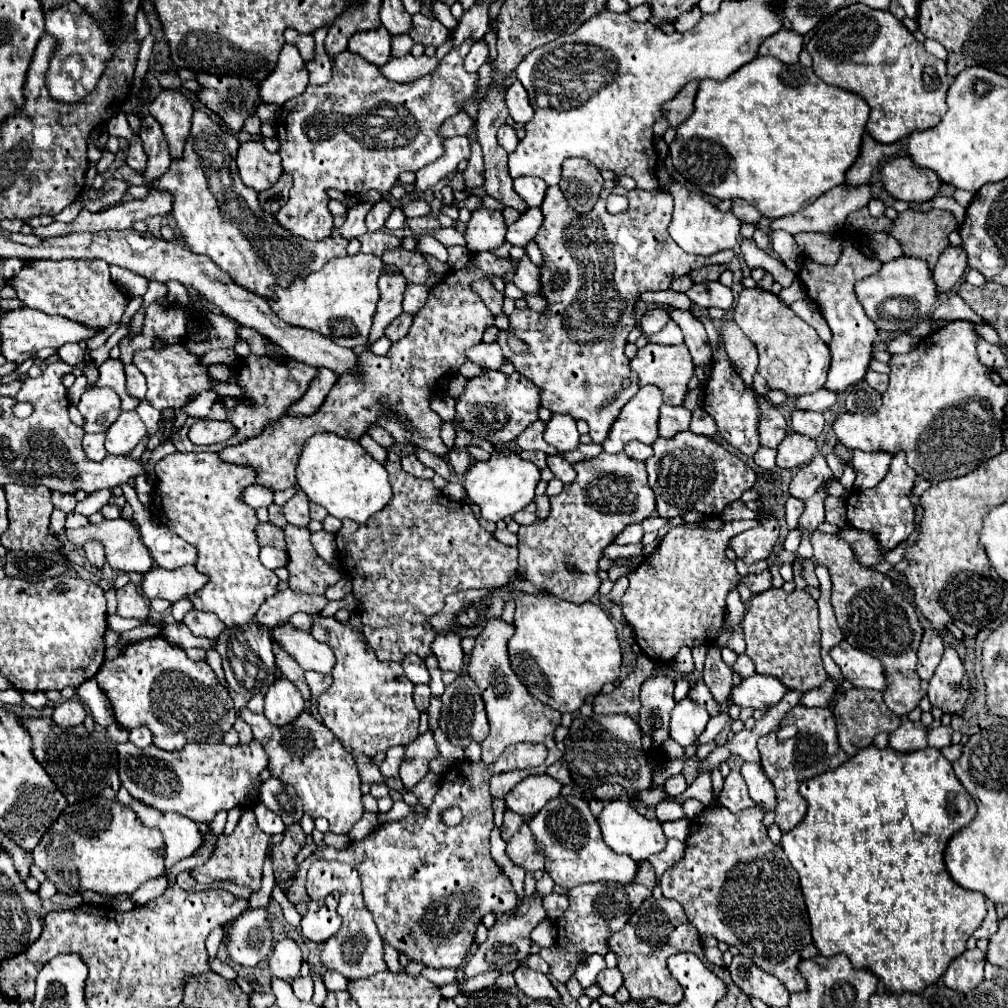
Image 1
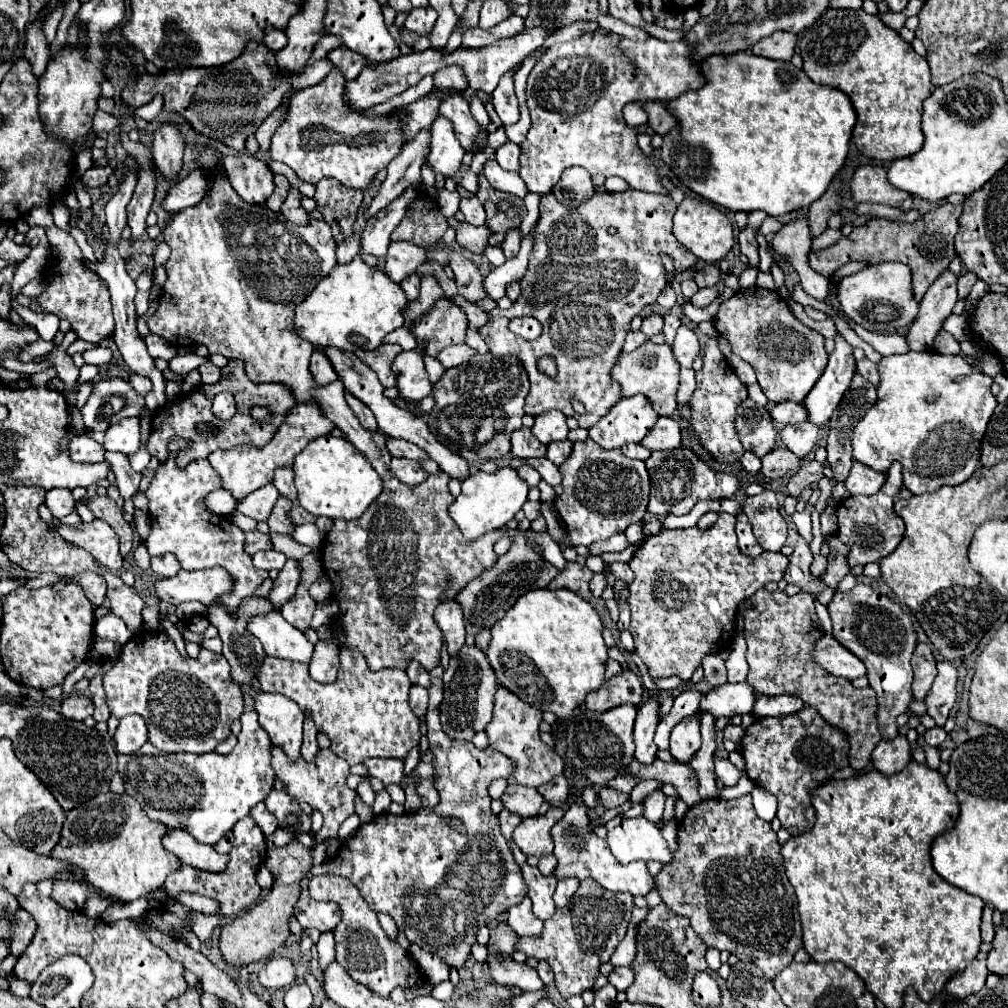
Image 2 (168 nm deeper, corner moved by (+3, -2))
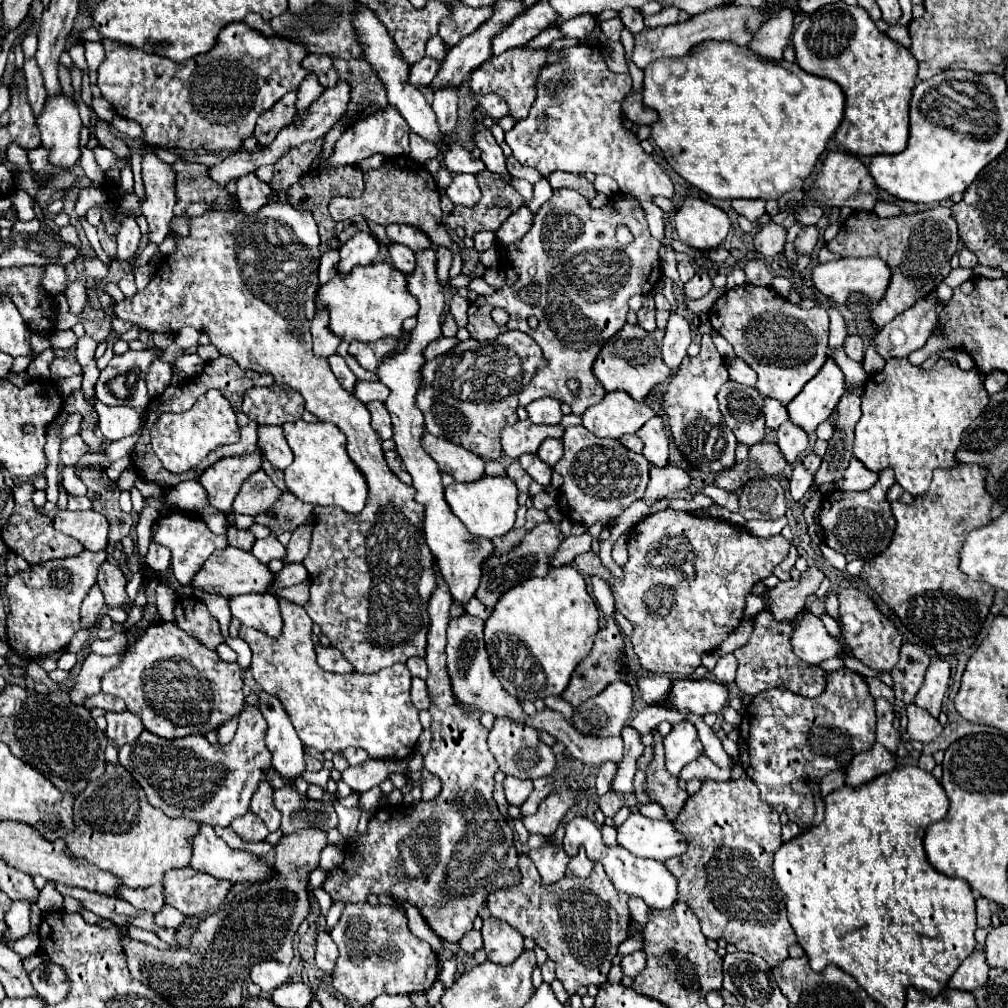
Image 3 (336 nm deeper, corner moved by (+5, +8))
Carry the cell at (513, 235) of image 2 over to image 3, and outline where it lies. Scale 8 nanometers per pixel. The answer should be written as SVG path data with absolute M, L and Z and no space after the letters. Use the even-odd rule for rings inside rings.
M523 204L517 212L513 212L505 222L503 226L495 232L497 234L497 240L503 242L503 244L511 244L515 240L521 240L521 236L531 228L533 224L533 212Z

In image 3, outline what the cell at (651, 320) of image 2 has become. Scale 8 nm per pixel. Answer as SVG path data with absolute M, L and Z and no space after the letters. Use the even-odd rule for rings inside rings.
M641 308L637 312L637 324L641 328L645 328L647 332L653 332L657 326L655 326L655 310L649 310L649 308Z

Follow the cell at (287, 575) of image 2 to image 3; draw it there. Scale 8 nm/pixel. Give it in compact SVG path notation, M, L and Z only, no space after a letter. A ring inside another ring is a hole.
M313 520L303 522L291 536L291 542L287 546L287 556L285 562L301 562L307 552L309 552L309 544L311 544L311 532L313 532Z

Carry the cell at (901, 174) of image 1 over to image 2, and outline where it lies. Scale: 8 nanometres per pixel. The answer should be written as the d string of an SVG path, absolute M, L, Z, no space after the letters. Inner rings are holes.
M879 164L861 166L855 172L851 190L853 190L855 202L879 202L879 204L889 204L903 210L913 208L913 196L905 194L905 190L897 190L889 186L887 168Z

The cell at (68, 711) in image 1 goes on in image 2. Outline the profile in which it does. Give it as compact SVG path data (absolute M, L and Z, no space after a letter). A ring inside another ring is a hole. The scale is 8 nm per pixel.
M83 694L67 696L61 702L61 714L69 720L85 720L87 716L93 714L93 702L91 702L91 698L87 698Z

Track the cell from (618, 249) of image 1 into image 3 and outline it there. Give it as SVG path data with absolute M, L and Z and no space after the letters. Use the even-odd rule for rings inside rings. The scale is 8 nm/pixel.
M555 190L553 198L545 202L539 212L535 214L531 230L517 240L515 244L499 244L499 266L507 276L507 282L501 290L495 290L491 296L479 296L469 306L469 324L467 330L473 340L493 340L495 336L509 332L509 330L521 330L529 334L543 350L543 356L547 358L547 366L541 368L529 386L523 388L519 394L519 406L527 406L533 400L539 398L555 398L559 402L567 402L573 410L573 414L581 416L589 406L603 400L605 390L595 380L595 374L591 372L591 366L595 362L595 356L599 354L599 348L619 332L625 324L625 314L629 310L627 300L633 294L647 294L655 288L655 284L661 278L661 258L659 258L661 244L651 236L645 220L645 212L641 204L631 194L615 194L603 208L595 210L589 206L589 202L577 194L575 190ZM617 226L627 226L631 234L635 236L635 242L629 246L619 246L615 238ZM493 308L503 308L509 314L509 322L505 326L497 326L491 320ZM529 316L539 318L539 328L533 330L527 324ZM577 380L579 392L573 396L567 382Z

